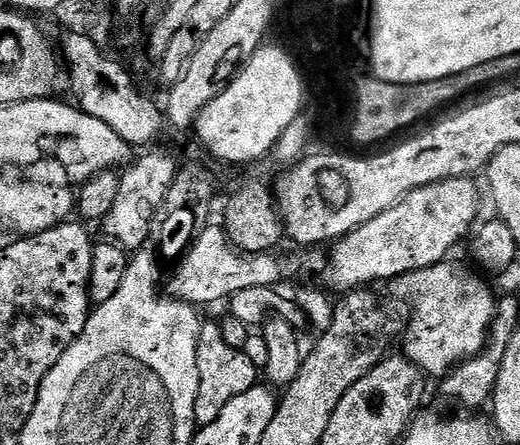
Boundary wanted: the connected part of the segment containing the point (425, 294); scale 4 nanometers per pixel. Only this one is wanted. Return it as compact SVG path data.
M448 259L439 261L432 269L419 269L416 273L406 273L404 277L398 278L400 295L411 300L411 322L408 325L406 322L401 333L401 353L417 368L423 370L428 378L446 377L456 365L478 355L489 340L491 324L495 318L497 293L478 277L480 274L474 268L471 269L458 265L454 259Z

